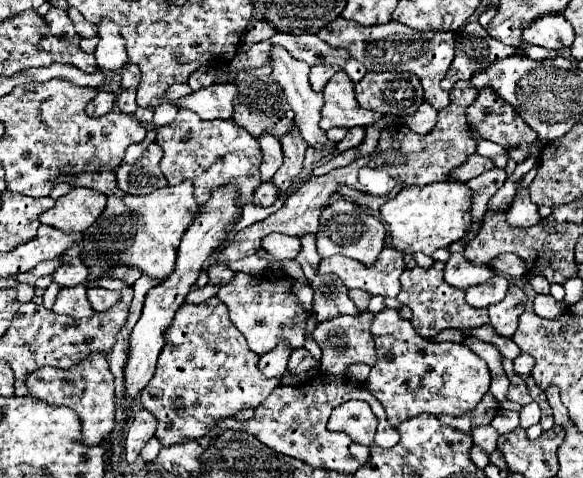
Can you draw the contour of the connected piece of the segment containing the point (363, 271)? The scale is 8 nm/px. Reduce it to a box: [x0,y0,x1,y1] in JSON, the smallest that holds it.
[319,248,403,298]

